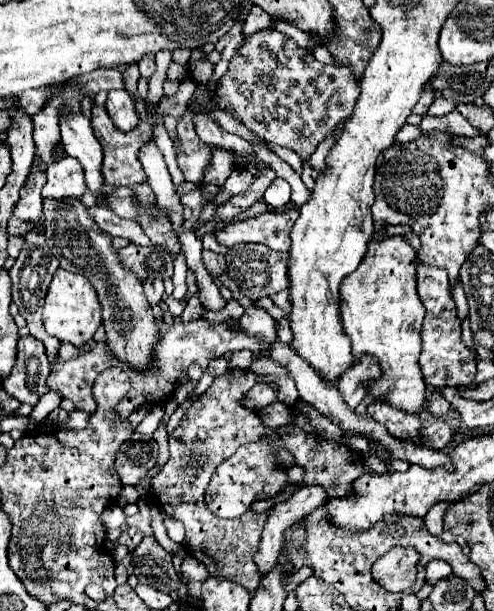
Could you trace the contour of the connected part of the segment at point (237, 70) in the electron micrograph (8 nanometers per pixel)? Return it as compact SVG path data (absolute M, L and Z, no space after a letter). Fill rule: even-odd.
M261 30L255 32L249 40L243 40L239 56L231 60L229 70L219 80L219 90L215 92L219 108L225 108L263 140L289 148L297 152L301 158L311 156L317 144L333 132L335 124L351 116L357 98L359 84L355 84L355 78L351 76L349 68L321 64L309 50L297 46L297 42L293 42L277 30Z

